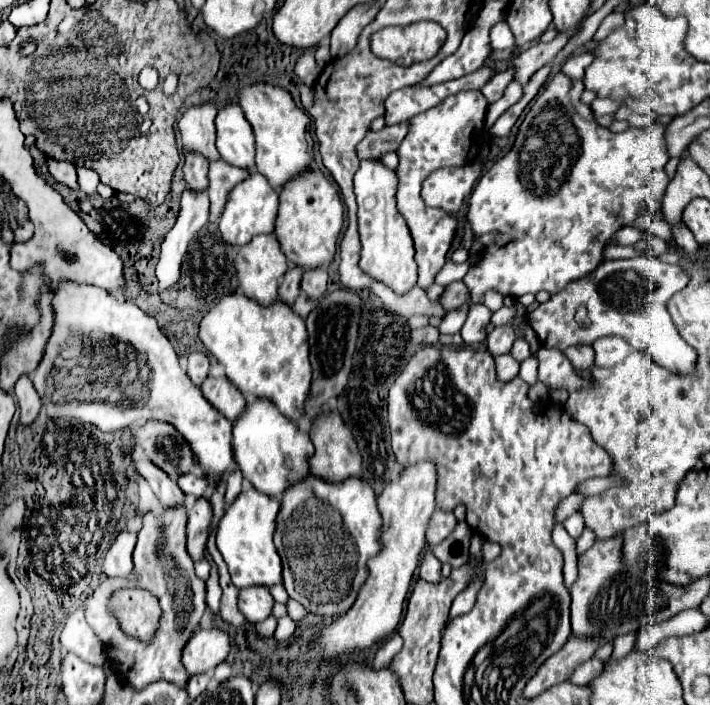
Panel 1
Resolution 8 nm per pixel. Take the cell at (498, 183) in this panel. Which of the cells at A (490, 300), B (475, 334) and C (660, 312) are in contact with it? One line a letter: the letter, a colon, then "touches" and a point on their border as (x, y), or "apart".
A: touches (492, 290)
B: touches (468, 314)
C: touches (578, 279)

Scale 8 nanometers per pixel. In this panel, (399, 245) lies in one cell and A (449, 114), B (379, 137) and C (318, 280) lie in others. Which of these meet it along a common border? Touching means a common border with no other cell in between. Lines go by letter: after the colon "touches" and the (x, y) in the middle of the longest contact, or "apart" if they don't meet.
A: touches (407, 226)
B: touches (370, 160)
C: apart

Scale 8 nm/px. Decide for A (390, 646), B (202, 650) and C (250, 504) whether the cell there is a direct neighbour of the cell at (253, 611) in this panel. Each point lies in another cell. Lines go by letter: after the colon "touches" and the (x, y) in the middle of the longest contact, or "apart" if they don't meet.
A: apart
B: apart
C: touches (255, 586)

